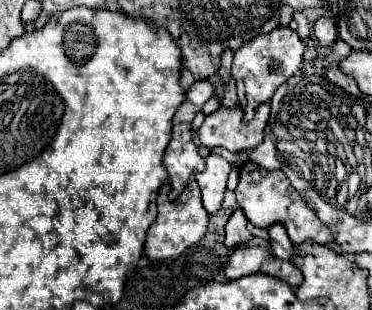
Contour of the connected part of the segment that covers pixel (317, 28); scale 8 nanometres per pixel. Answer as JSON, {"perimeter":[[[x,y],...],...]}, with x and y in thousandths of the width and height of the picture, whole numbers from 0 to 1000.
{"perimeter":[[[858,55],[841,81],[841,119],[858,145],[895,145],[906,126],[906,81],[884,55]]]}

